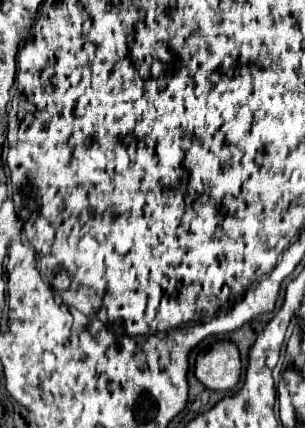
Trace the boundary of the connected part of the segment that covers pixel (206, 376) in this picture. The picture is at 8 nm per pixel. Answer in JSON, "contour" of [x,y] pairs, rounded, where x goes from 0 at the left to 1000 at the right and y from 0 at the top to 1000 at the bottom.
{"contour":[[[715,797],[682,820],[649,825],[636,876],[689,914],[754,914],[787,886],[787,857],[774,806]]]}

